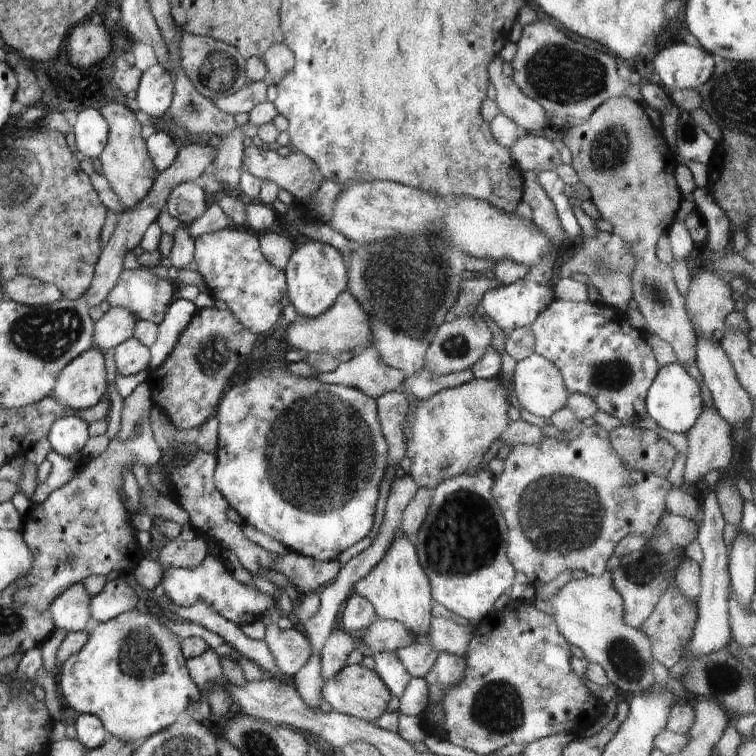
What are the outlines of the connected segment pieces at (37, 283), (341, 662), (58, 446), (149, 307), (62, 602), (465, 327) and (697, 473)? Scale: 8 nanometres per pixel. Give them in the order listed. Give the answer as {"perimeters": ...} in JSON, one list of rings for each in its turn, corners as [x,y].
{"perimeters":[[[[18,275],[4,281],[3,292],[5,298],[28,306],[52,304],[62,298],[62,293],[56,286],[28,275]]],[[[332,629],[321,650],[320,666],[322,678],[329,681],[347,664],[346,659],[355,648],[355,641],[343,629]]],[[[75,415],[56,419],[47,434],[51,448],[64,457],[82,453],[89,439],[88,425],[85,420]]],[[[146,267],[124,269],[119,276],[116,286],[110,291],[107,300],[112,307],[127,308],[136,318],[144,319],[159,325],[165,317],[167,308],[174,299],[177,283],[154,275]]],[[[82,582],[64,590],[49,606],[56,628],[65,628],[68,632],[84,631],[90,618],[94,618],[90,612],[91,598]]],[[[476,312],[473,315],[462,315],[451,322],[444,321],[436,331],[435,338],[425,354],[425,370],[450,374],[465,371],[484,356],[492,346],[492,332],[488,324]]],[[[704,406],[702,414],[686,434],[689,442],[689,450],[685,464],[684,481],[680,489],[688,491],[696,488],[696,484],[704,480],[708,472],[718,471],[720,468],[727,471],[730,475],[732,473],[740,474],[737,468],[732,466],[732,452],[734,452],[734,450],[732,449],[733,438],[731,434],[732,428],[728,422],[722,418],[722,415],[716,409],[706,408]]]]}

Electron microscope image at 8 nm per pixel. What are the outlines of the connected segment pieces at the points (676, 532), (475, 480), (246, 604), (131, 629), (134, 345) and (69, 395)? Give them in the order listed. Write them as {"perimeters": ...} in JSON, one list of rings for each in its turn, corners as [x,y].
{"perimeters":[[[[666,512],[661,519],[659,519],[659,532],[656,536],[648,538],[646,543],[638,551],[630,553],[621,560],[618,570],[611,574],[613,587],[620,593],[625,606],[625,623],[628,623],[631,627],[640,629],[641,624],[652,614],[654,607],[658,604],[662,595],[666,592],[666,589],[675,582],[675,574],[680,561],[684,560],[684,555],[680,558],[678,550],[684,550],[688,544],[690,544],[697,535],[697,526],[694,520],[687,519],[686,517],[675,515]]],[[[478,467],[473,473],[462,473],[441,480],[433,490],[428,514],[413,536],[420,566],[429,576],[434,602],[466,618],[473,628],[494,610],[494,602],[502,594],[508,593],[516,582],[516,570],[506,556],[507,524],[491,491],[494,479],[495,474],[488,467]]],[[[208,555],[195,569],[182,567],[170,567],[163,572],[161,582],[165,594],[178,606],[191,607],[195,602],[204,601],[234,624],[242,627],[261,619],[265,610],[274,605],[271,595],[264,595],[256,588],[248,587],[234,576],[224,563],[212,555]]],[[[140,606],[112,620],[98,623],[89,633],[86,644],[65,660],[64,674],[58,684],[64,703],[72,710],[80,715],[96,715],[110,737],[122,739],[126,743],[138,744],[155,732],[170,727],[186,713],[190,704],[201,698],[200,687],[191,679],[186,666],[181,638],[158,621],[156,611],[158,609],[155,606]]],[[[130,337],[114,350],[117,372],[121,375],[132,376],[142,370],[150,370],[150,349],[136,337]]],[[[92,346],[60,371],[52,394],[57,403],[83,411],[103,400],[109,386],[103,353]]]]}

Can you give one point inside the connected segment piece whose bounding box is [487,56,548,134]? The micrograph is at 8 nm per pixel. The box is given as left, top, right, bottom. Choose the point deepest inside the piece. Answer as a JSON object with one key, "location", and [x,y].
{"location":[527,114]}

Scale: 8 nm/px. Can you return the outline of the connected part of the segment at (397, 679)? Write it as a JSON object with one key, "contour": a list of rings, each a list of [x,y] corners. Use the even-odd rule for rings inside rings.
{"contour":[[[377,652],[373,654],[373,658],[376,663],[374,666],[376,674],[382,679],[391,694],[400,698],[412,678],[411,674],[393,652]]]}

